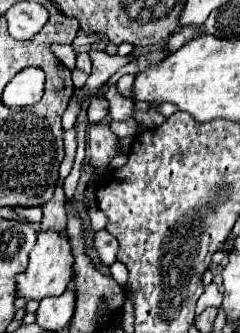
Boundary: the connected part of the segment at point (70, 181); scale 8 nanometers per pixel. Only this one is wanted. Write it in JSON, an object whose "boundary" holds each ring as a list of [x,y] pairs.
{"boundary":[[[83,125],[79,129],[79,139],[77,139],[77,155],[75,155],[72,170],[69,176],[63,183],[66,199],[72,199],[80,179],[80,172],[83,166],[83,159],[85,159],[85,143],[87,143],[87,133],[85,133],[87,125]]]}

